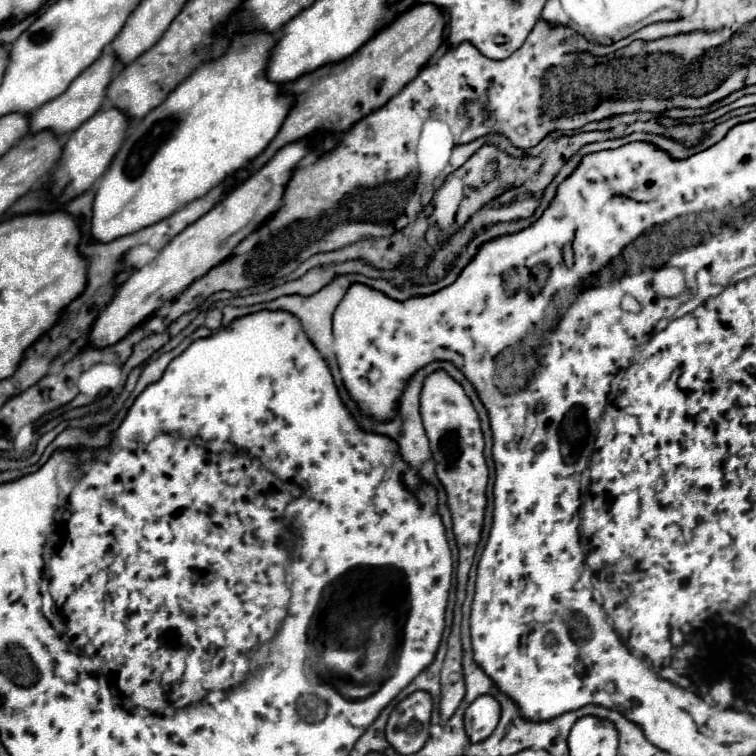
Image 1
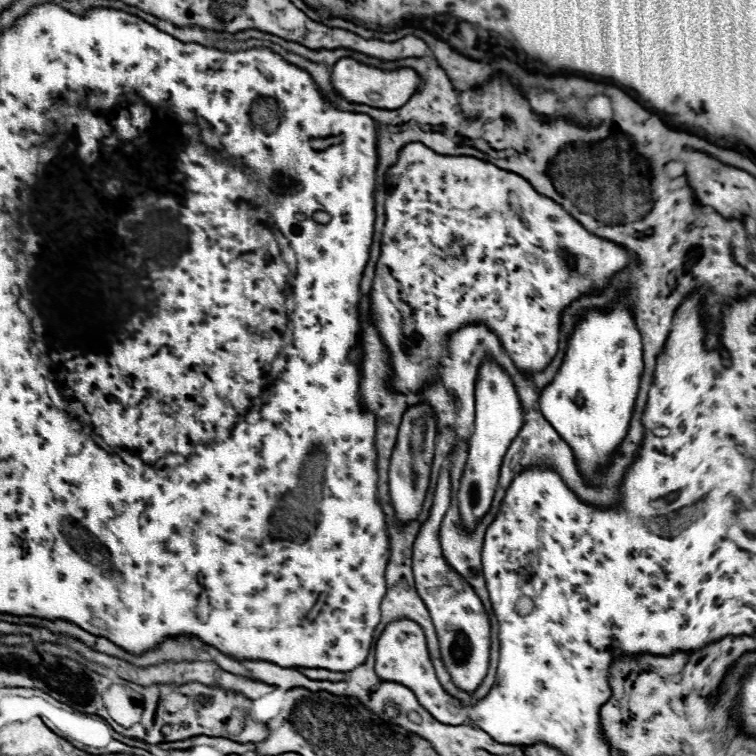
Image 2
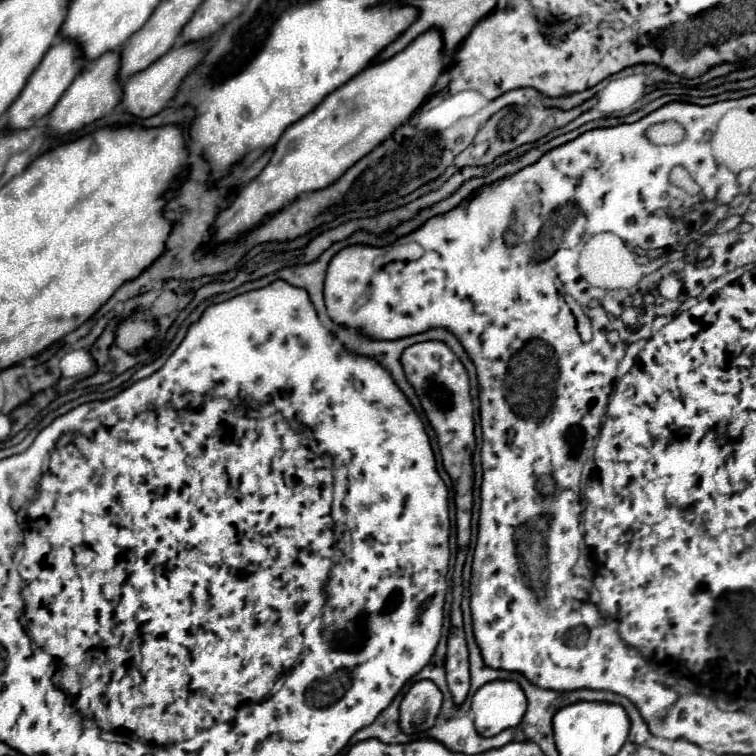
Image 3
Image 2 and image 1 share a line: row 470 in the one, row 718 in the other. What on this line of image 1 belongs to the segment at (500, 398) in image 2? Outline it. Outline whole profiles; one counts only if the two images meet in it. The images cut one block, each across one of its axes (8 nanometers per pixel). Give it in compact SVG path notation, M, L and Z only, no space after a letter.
M492 696L476 698L464 712L464 726L468 738L476 744L486 740L500 720L500 704Z

